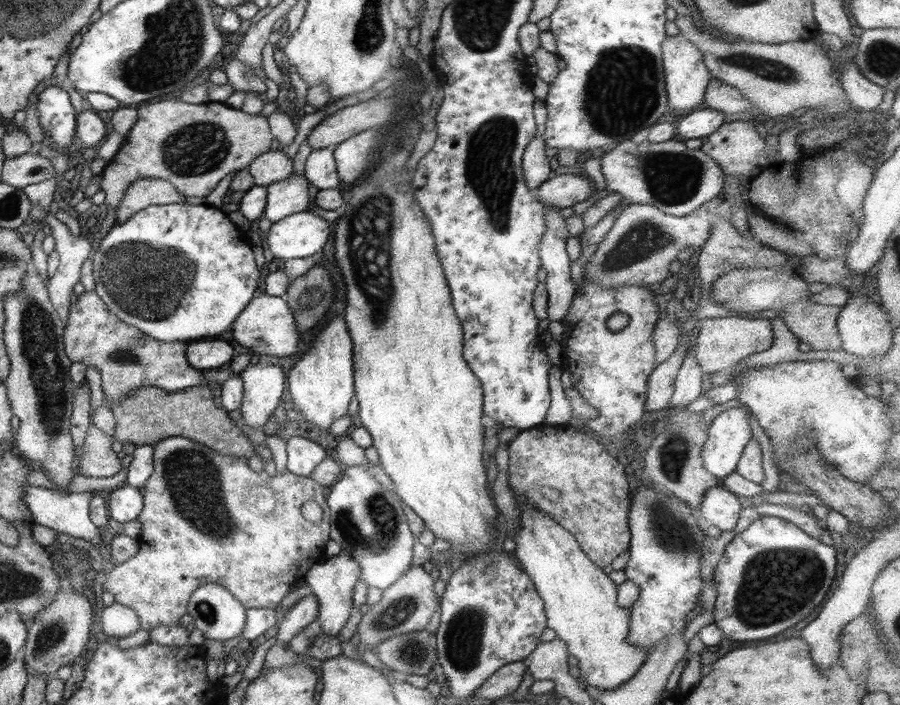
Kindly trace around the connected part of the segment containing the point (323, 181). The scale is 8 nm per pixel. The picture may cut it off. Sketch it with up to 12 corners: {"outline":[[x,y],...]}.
{"outline":[[334,147],[312,150],[305,177],[319,190],[342,184]]}

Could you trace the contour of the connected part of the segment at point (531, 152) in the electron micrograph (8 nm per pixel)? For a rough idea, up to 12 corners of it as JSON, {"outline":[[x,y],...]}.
{"outline":[[534,138],[523,154],[523,175],[536,191],[550,178],[545,142]]}

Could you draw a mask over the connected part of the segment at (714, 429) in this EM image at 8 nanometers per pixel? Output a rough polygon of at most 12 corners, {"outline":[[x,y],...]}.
{"outline":[[746,406],[720,411],[702,445],[706,470],[732,474],[751,440]]}

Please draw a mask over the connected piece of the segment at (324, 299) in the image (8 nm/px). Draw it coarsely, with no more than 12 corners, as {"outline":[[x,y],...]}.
{"outline":[[320,263],[287,288],[298,332],[332,304],[334,284]]}

